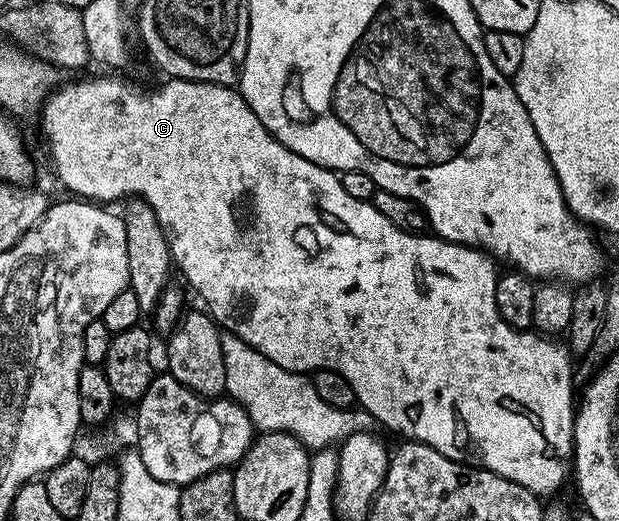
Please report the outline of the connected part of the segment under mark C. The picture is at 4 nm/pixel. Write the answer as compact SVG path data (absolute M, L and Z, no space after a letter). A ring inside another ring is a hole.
M103 73L98 79L81 79L78 83L69 83L58 86L46 98L43 106L40 108L39 116L41 115L41 131L45 134L45 139L49 142L49 155L53 158L53 171L57 174L57 179L66 187L66 192L72 193L74 196L80 197L86 201L96 201L101 205L112 204L112 199L117 199L120 195L124 197L136 197L147 201L147 205L151 205L151 209L155 209L155 217L159 217L159 225L163 225L163 233L167 237L167 245L169 252L173 254L173 262L185 274L185 279L191 286L197 290L197 295L202 299L204 310L213 316L213 320L217 322L217 326L224 329L228 334L239 337L243 341L247 341L247 345L251 345L251 349L255 349L259 353L263 353L263 357L269 358L276 365L282 366L283 369L289 371L297 371L304 373L312 373L314 371L337 371L351 385L356 402L362 408L369 411L374 416L376 422L382 427L390 427L393 431L398 431L399 434L405 435L406 440L415 443L426 443L431 449L435 449L439 453L443 453L443 457L454 459L456 463L467 463L470 467L481 467L484 471L490 471L496 475L507 477L507 481L515 481L515 485L523 485L523 489L527 489L532 495L538 497L546 497L545 495L553 495L565 483L565 474L568 476L571 471L571 460L573 457L573 417L575 414L575 395L573 399L573 363L570 352L567 350L566 344L561 343L560 338L546 337L544 334L538 333L536 330L530 329L520 331L511 325L507 325L507 321L503 321L503 317L499 313L499 309L495 305L495 285L499 274L499 267L496 262L484 250L467 247L463 243L449 243L446 239L439 239L429 233L414 233L406 231L404 227L396 227L391 221L387 221L387 217L383 217L383 213L379 213L379 209L375 209L375 205L368 199L360 199L359 197L351 197L343 190L341 184L341 176L338 172L330 171L328 167L321 167L318 163L307 161L307 157L299 157L299 153L295 153L291 149L287 149L287 145L280 143L271 132L262 125L259 117L255 117L255 113L246 105L245 98L241 95L240 90L233 87L224 87L218 83L196 83L190 79L175 79L170 78L169 83L165 83L162 87L157 87L154 91L144 91L137 83L128 83L125 79L112 79L112 74Z

